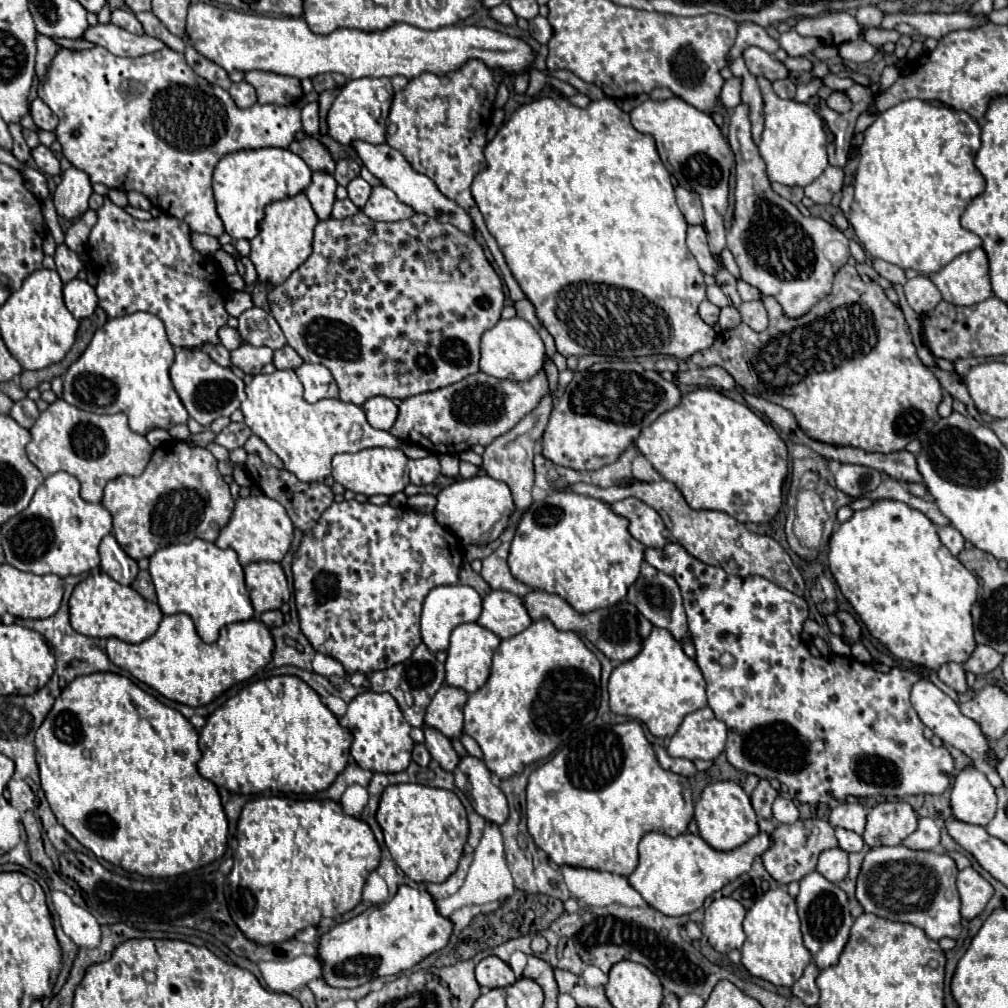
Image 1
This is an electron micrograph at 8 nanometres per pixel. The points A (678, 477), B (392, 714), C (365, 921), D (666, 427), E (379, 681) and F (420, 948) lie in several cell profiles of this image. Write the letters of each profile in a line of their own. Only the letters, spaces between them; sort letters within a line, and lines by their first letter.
A D
B
C F
E

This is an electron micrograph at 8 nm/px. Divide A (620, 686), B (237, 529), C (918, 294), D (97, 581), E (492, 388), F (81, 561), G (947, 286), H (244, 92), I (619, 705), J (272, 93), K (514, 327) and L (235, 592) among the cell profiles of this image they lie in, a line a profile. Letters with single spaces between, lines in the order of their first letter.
A I
B
C
D
E
F
G
H
J
K
L

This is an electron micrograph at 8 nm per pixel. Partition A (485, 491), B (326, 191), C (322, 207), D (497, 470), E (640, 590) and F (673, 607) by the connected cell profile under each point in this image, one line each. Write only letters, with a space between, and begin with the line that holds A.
A
B C
D
E F

